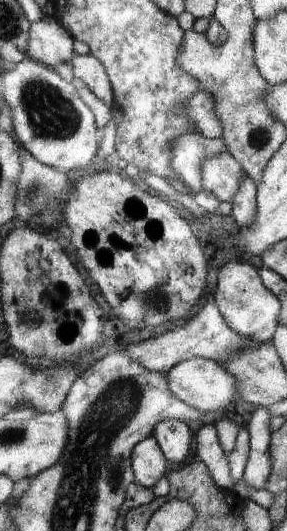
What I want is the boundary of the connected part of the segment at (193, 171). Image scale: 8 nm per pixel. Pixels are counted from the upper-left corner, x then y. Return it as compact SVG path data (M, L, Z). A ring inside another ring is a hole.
M199 131L180 137L172 151L172 165L196 193L204 190L204 165L213 155L229 153L220 137L207 138Z

